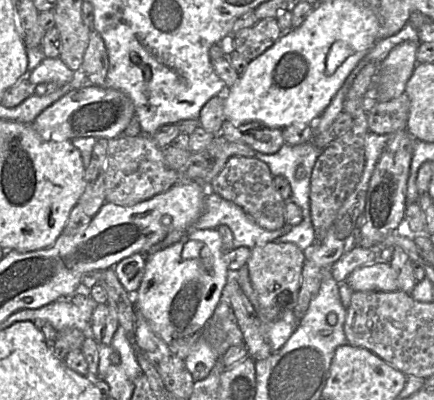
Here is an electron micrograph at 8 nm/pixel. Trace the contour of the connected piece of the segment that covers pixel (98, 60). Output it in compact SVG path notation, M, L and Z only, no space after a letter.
M93 29L84 54L81 70L88 77L91 85L107 87L108 67L109 60L105 42L100 33Z

